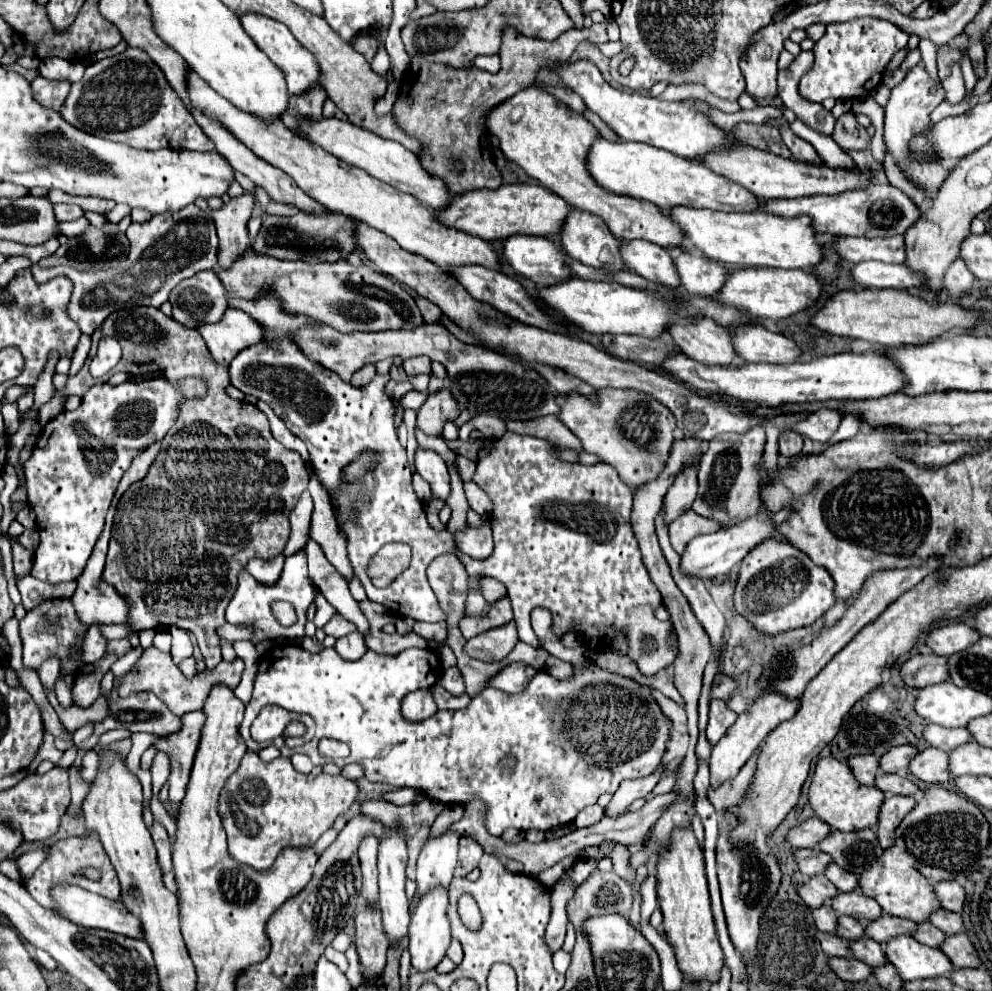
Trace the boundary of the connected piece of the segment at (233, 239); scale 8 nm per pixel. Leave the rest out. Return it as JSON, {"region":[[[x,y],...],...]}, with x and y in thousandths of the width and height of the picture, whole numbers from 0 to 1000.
{"region":[[[245,195],[231,205],[227,205],[221,213],[215,213],[215,223],[221,237],[221,269],[233,267],[249,249],[249,223],[255,211],[255,195]]]}

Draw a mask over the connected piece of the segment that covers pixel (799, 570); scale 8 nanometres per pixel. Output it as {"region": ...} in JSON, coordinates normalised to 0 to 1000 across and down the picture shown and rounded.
{"region":[[[775,544],[767,550],[763,550],[747,566],[743,594],[741,594],[741,613],[755,629],[761,631],[763,637],[767,637],[771,641],[783,641],[783,639],[789,639],[795,635],[820,631],[840,608],[842,608],[840,582],[836,582],[836,576],[828,570],[822,570],[811,558],[807,558],[807,554],[803,554],[797,548],[787,548],[787,546]]]}

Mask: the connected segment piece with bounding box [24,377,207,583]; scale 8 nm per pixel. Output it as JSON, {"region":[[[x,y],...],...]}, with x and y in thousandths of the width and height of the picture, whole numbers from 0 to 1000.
{"region":[[[166,380],[146,382],[146,384],[128,384],[128,386],[122,386],[122,388],[98,386],[98,388],[94,388],[94,391],[84,399],[80,413],[76,413],[76,415],[64,415],[64,417],[59,417],[55,423],[51,423],[51,425],[47,427],[47,445],[41,443],[41,445],[35,449],[31,463],[24,468],[26,491],[27,495],[29,495],[29,512],[37,518],[37,524],[39,524],[39,540],[41,540],[41,548],[39,548],[39,552],[37,552],[37,556],[35,556],[35,566],[33,566],[33,576],[31,576],[31,580],[33,580],[35,584],[47,586],[47,588],[66,588],[66,586],[74,586],[74,584],[78,584],[78,582],[82,580],[82,576],[84,576],[84,572],[86,572],[86,568],[88,568],[94,552],[96,552],[96,546],[98,546],[98,542],[100,542],[102,536],[104,536],[106,520],[108,520],[108,514],[110,514],[110,510],[112,510],[112,504],[114,504],[114,499],[116,499],[116,493],[118,493],[118,489],[120,489],[120,483],[122,483],[124,477],[130,473],[132,465],[138,461],[138,457],[142,457],[142,455],[148,453],[152,447],[162,445],[162,443],[168,439],[168,435],[170,435],[170,433],[174,431],[174,427],[178,425],[182,405],[195,403],[195,401],[203,403],[207,397],[209,397],[209,386],[207,386],[207,382],[203,382],[203,380],[186,380],[186,382],[178,384],[178,388],[174,388],[172,384],[166,384]]]}

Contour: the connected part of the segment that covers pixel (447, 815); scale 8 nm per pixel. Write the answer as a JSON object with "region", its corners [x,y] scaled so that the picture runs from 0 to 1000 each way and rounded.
{"region":[[[450,812],[434,834],[432,845],[447,841],[453,832],[463,828],[467,824],[467,820],[468,816],[463,812]]]}

